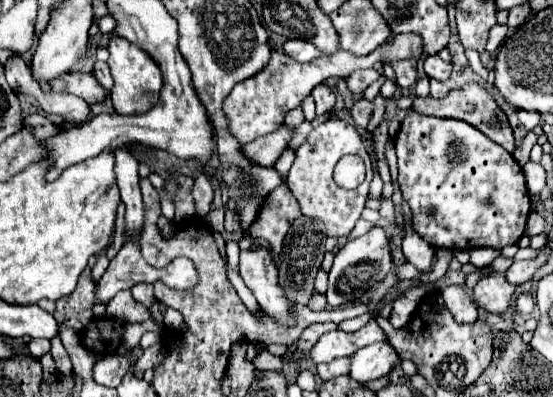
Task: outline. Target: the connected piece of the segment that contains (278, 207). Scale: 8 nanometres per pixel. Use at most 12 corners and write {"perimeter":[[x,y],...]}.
{"perimeter":[[274,190],[252,236],[272,244],[278,266],[282,240],[300,216],[290,190]]}

